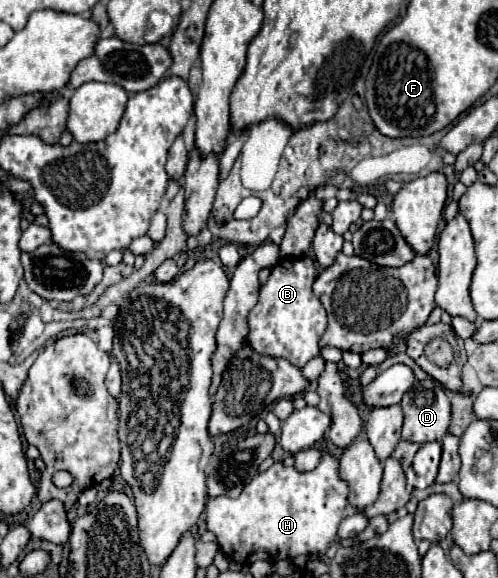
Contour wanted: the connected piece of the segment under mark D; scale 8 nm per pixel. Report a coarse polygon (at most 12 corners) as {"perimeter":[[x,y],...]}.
{"perimeter":[[416,381],[402,397],[404,441],[440,441],[450,401],[438,381]]}

